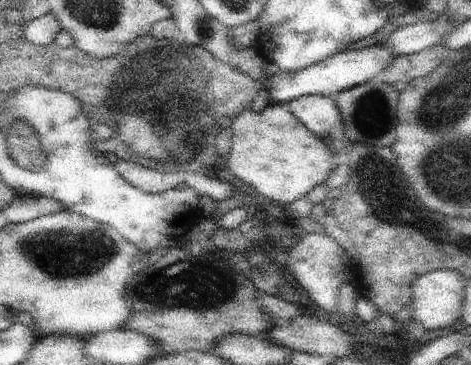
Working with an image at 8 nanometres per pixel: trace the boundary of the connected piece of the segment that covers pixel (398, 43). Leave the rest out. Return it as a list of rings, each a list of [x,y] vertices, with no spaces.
[[[417,22],[416,24],[403,25],[397,28],[386,38],[382,39],[376,45],[380,44],[390,49],[395,56],[411,55],[420,52],[421,50],[430,48],[431,46],[441,44],[443,36],[449,33],[454,28],[453,24],[448,24],[446,27],[438,27],[436,22]]]

